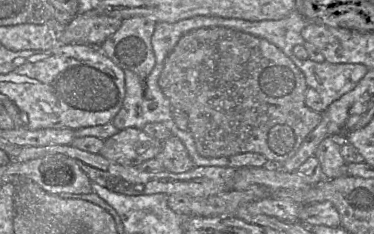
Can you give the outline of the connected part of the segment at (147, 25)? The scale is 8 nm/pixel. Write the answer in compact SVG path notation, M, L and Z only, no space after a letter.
M145 16L126 19L99 48L121 69L132 70L145 78L156 64L151 43L156 23Z

